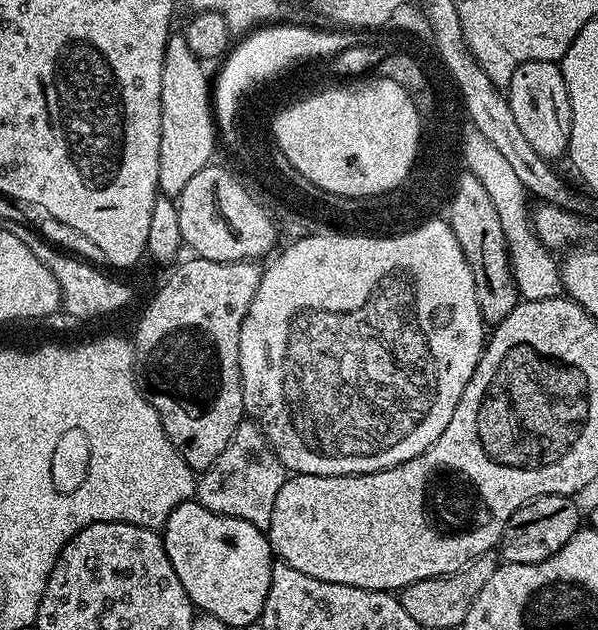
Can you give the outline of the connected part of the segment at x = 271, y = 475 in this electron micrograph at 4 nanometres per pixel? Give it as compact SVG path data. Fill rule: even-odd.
M242 419L239 427L235 427L235 435L231 435L231 443L223 447L223 455L219 455L219 459L197 477L195 497L203 507L219 515L243 519L265 531L271 523L271 511L275 511L279 487L283 487L286 479L285 465L269 446L260 425Z

